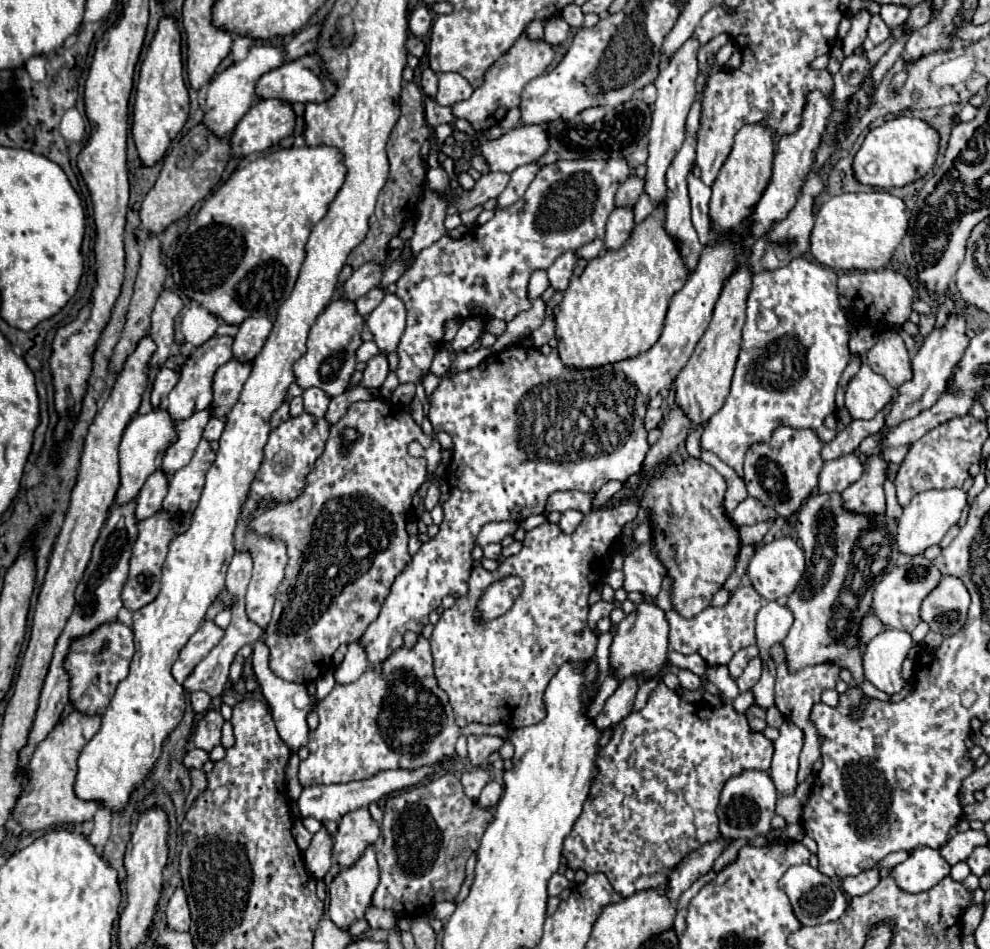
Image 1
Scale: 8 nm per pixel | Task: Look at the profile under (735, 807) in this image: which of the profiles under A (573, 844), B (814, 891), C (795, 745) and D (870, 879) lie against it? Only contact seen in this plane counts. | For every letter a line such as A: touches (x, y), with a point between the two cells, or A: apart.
A: touches (721, 791)
B: apart
C: touches (773, 783)
D: apart

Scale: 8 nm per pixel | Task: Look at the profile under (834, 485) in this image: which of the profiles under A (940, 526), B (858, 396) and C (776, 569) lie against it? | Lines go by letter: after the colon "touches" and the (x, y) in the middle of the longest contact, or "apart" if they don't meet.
A: apart
B: apart
C: apart

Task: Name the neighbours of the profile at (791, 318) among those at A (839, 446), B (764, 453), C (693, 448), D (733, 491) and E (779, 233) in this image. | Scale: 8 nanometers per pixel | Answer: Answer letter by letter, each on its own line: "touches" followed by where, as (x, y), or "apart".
A: touches (832, 440)
B: touches (772, 436)
C: touches (700, 437)
D: touches (723, 462)
E: touches (779, 267)

